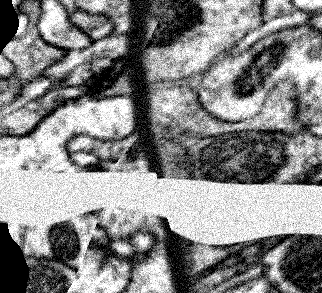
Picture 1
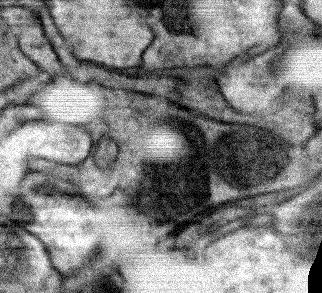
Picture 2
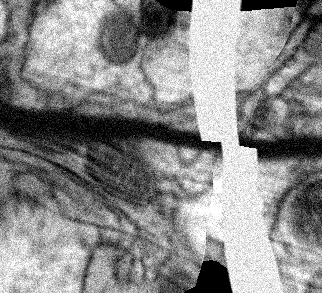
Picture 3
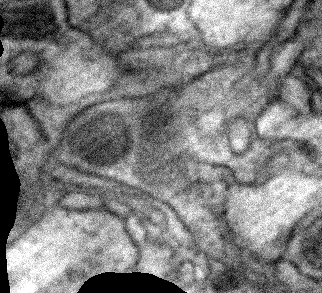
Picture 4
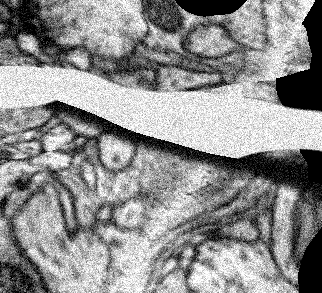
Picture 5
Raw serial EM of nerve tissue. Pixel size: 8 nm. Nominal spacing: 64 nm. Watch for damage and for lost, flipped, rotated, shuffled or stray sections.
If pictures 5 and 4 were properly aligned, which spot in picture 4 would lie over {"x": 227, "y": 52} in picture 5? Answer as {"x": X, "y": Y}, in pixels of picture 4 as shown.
{"x": 104, "y": 28}

